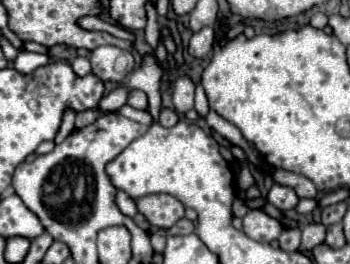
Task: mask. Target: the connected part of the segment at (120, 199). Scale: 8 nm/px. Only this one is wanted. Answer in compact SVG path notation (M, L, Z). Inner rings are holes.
M118 191L116 193L116 205L118 205L118 209L124 213L124 215L128 215L128 217L134 217L138 211L136 211L136 205L134 205L134 199L130 199L124 191Z

